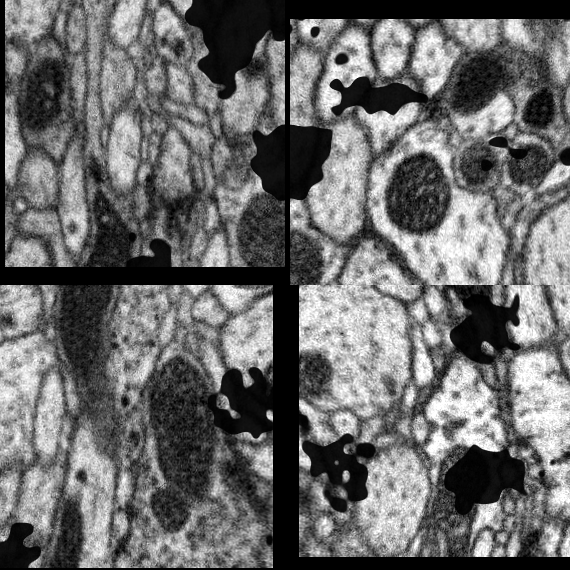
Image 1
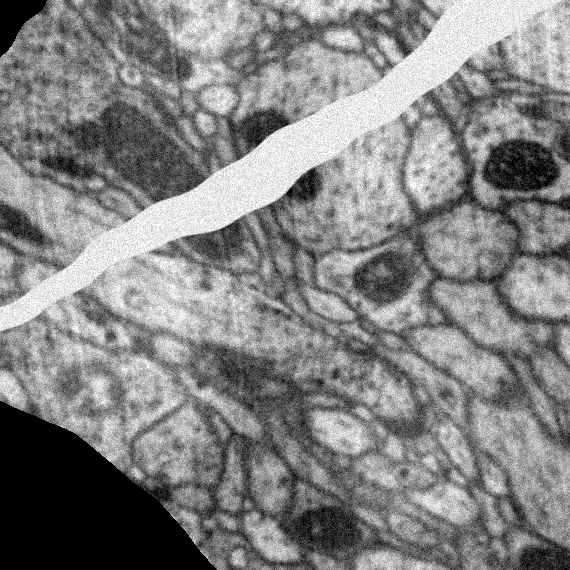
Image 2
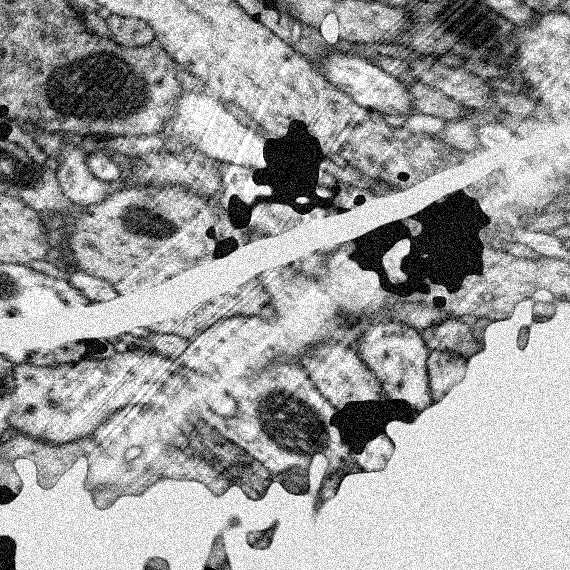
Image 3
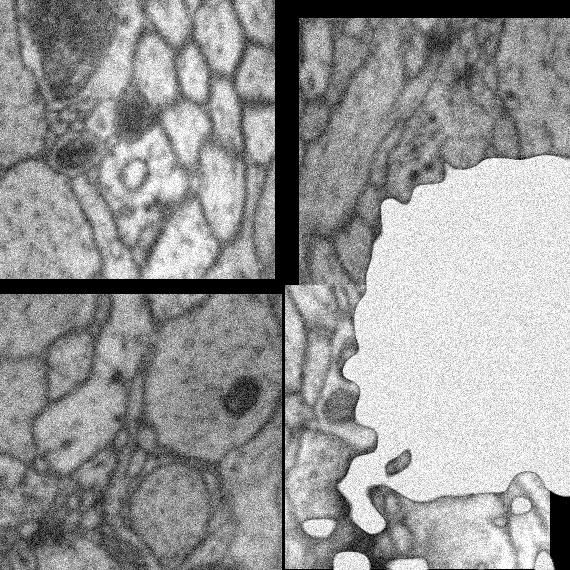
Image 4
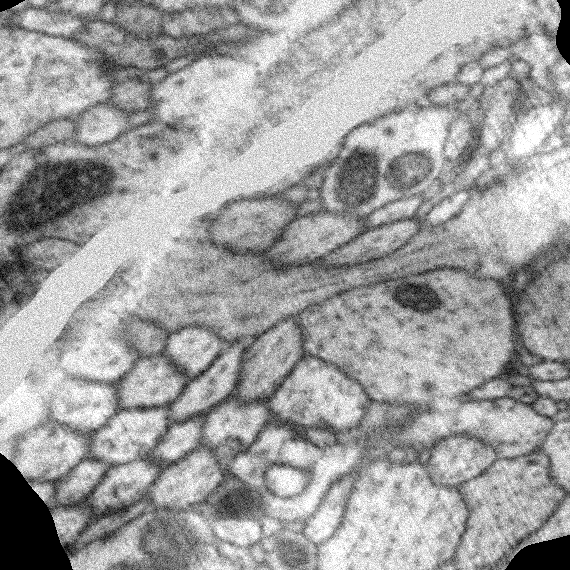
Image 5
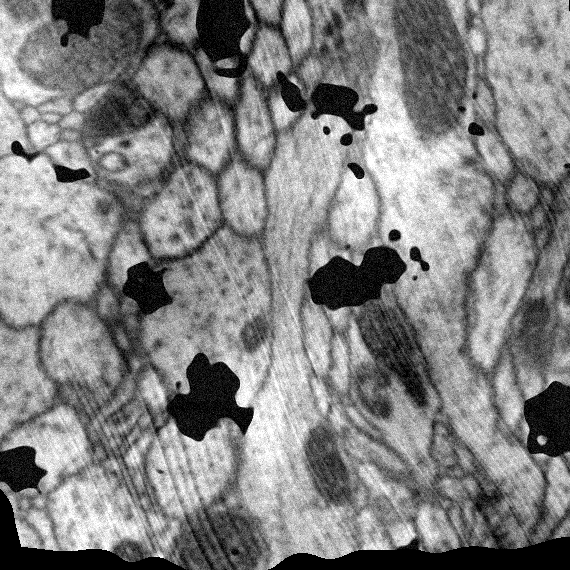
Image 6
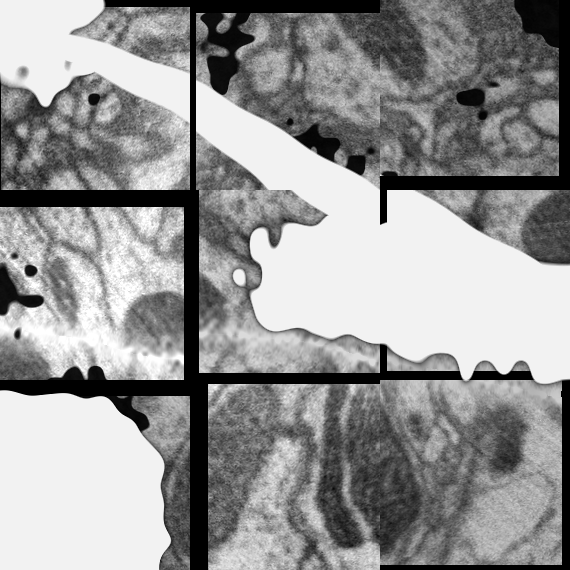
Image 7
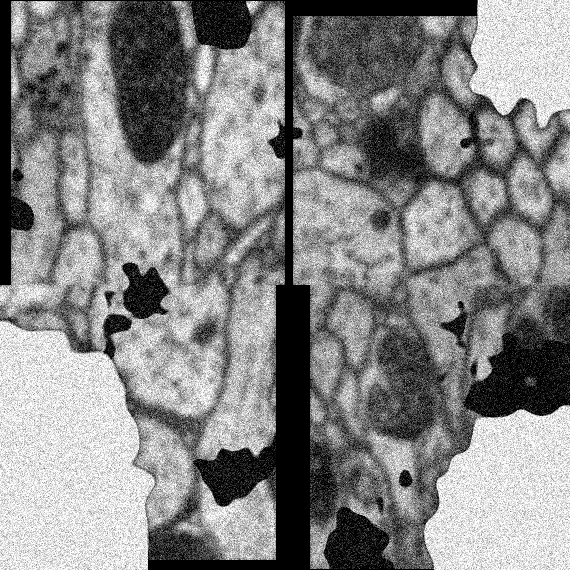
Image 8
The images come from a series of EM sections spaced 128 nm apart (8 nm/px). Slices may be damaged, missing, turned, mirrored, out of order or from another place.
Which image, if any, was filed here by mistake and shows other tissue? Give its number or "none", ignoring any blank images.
7

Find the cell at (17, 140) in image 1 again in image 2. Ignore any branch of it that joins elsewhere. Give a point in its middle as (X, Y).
(264, 535)

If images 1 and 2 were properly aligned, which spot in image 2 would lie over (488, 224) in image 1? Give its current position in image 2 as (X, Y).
(545, 111)

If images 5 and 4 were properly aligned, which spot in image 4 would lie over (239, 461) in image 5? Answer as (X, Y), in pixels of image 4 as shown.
(166, 143)

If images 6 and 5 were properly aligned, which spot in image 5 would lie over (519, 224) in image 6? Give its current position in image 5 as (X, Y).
(186, 80)

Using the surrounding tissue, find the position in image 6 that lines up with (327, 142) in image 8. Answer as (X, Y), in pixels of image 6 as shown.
(38, 137)

